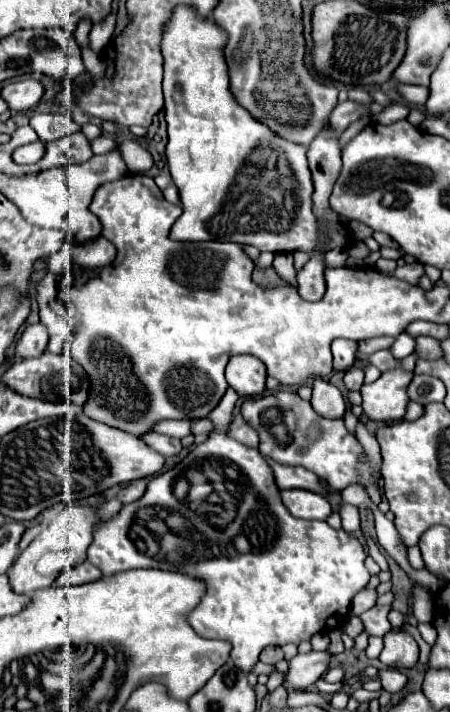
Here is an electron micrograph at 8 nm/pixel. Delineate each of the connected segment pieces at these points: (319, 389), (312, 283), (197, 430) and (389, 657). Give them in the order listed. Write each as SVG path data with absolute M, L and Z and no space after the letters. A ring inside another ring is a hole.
M315 378L313 382L311 404L317 410L317 414L325 418L343 418L345 400L339 388L321 378Z
M323 252L311 254L311 260L305 264L305 268L297 274L299 282L299 294L301 298L309 302L317 302L325 294L325 262L323 262Z
M201 418L201 420L193 420L191 424L191 434L211 434L213 432L213 422L209 418Z
M391 630L385 634L385 648L379 660L389 668L413 668L419 660L419 646L411 634Z

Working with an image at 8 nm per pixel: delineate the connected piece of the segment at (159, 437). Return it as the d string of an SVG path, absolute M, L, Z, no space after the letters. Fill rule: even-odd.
M147 432L141 436L141 440L153 448L155 452L163 454L163 456L175 456L181 452L181 440L179 438L171 438L165 434L157 434L157 432Z

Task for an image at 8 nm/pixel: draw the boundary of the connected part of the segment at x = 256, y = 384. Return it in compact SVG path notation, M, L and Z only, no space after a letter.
M237 354L229 358L225 368L227 382L239 396L253 396L265 390L265 364L259 358L249 354Z

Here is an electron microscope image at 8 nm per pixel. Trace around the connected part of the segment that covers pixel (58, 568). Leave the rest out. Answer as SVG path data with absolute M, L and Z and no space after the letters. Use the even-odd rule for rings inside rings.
M67 506L41 534L17 556L15 566L7 572L13 590L19 594L31 594L39 588L49 588L57 576L73 564L81 564L87 556L87 548L93 542L93 530L101 522L93 506Z

